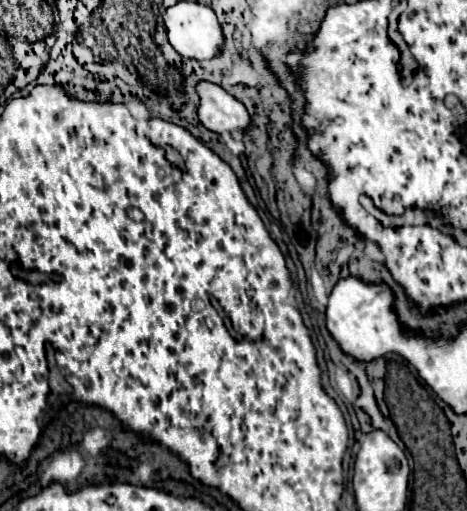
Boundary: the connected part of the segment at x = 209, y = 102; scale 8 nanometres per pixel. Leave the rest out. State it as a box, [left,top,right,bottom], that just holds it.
[196,81,250,133]

